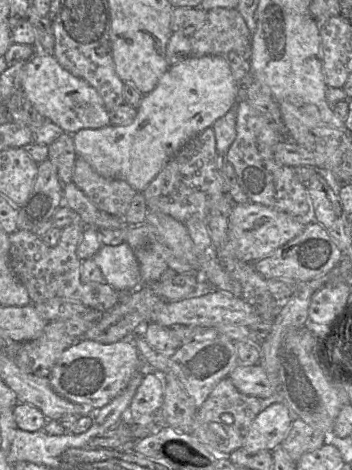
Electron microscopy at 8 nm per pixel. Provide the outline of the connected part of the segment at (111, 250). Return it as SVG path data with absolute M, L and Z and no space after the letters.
M127 243L102 245L92 259L101 270L105 283L120 293L130 293L142 285L138 260Z

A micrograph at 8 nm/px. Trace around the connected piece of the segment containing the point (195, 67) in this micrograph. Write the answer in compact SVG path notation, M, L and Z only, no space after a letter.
M190 55L168 67L155 88L142 97L131 123L74 133L75 151L101 176L123 180L142 192L188 141L212 127L237 102L236 83L227 61L216 55Z

